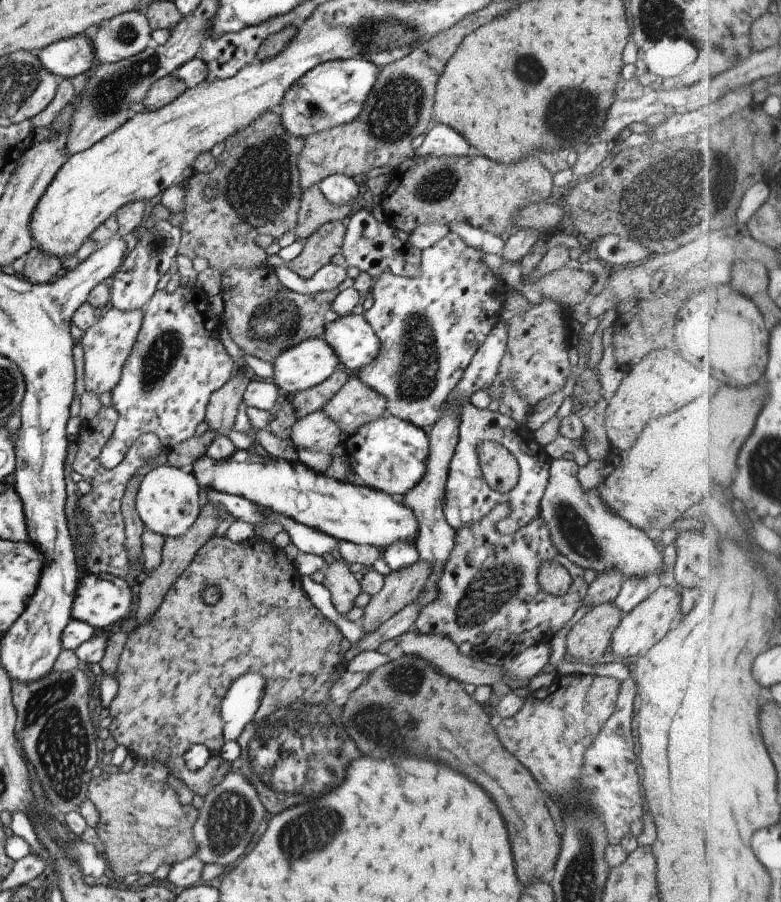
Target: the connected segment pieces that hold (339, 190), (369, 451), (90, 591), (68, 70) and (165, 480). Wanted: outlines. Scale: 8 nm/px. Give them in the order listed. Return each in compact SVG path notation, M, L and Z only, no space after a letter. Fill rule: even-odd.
M332 174L332 176L326 177L319 183L318 188L320 188L320 192L322 192L322 196L324 196L324 200L328 204L332 204L332 206L348 206L365 189L370 194L373 194L371 189L359 185L358 181L360 179L358 176Z
M387 414L364 424L352 436L344 437L341 451L367 487L400 498L416 486L426 472L429 435L427 430L414 426L412 422Z
M85 572L79 579L74 602L72 602L72 618L87 622L97 631L110 630L114 624L123 624L134 613L136 599L132 590L133 583L128 579L111 574L90 574Z
M91 31L59 40L37 51L40 66L58 76L59 80L89 71L97 62L90 33Z
M166 464L154 468L142 478L135 507L146 529L164 537L182 536L198 520L200 508L200 487L193 473Z

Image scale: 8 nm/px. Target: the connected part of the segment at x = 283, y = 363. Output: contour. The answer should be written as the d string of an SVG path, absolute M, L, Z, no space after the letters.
M323 337L306 338L302 342L296 343L296 346L286 348L276 358L276 362L273 364L272 382L280 389L282 395L302 392L324 382L336 370L338 364L340 364L340 359L336 351L332 350Z

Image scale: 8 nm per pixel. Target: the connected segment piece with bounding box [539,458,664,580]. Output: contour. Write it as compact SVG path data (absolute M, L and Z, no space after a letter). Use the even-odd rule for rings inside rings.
M551 459L547 487L539 504L539 517L548 526L554 546L574 564L597 574L616 568L624 574L625 580L664 573L662 553L658 552L652 539L644 530L612 512L600 500L597 488L582 490L578 471L579 466L574 460Z

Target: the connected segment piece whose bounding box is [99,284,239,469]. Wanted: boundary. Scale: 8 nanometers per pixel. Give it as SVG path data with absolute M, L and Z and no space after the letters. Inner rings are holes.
M182 284L172 293L165 289L157 290L143 312L144 318L135 345L124 363L118 384L110 392L110 406L116 410L119 418L99 456L102 466L107 469L113 469L124 460L128 449L144 433L156 434L167 449L193 437L198 424L205 421L208 399L220 390L239 368L222 344L221 318L216 317L210 310L206 292L196 284Z

